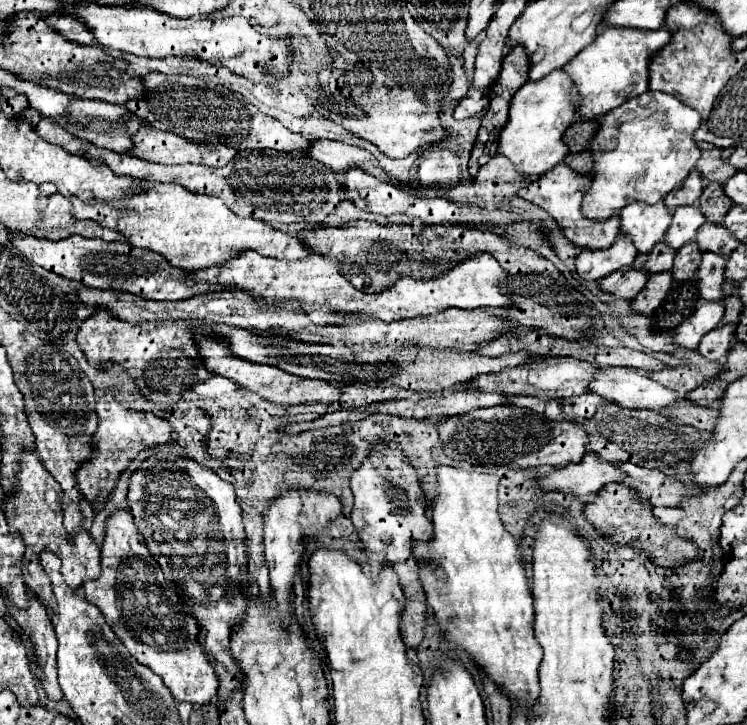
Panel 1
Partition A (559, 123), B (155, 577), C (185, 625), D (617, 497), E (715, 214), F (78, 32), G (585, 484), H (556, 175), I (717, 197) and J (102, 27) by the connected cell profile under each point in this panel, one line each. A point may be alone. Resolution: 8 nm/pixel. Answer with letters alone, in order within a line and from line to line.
A
B C
D
E I
F
G
H
J

